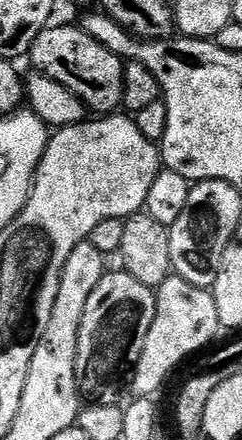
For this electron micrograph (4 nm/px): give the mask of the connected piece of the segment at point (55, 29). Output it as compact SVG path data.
M54 23L43 29L30 46L28 61L38 68L35 70L41 76L56 79L56 83L75 93L86 104L87 110L94 112L95 109L95 114L110 115L121 106L123 58L96 43L96 39L92 39L92 35L85 33L77 24Z

